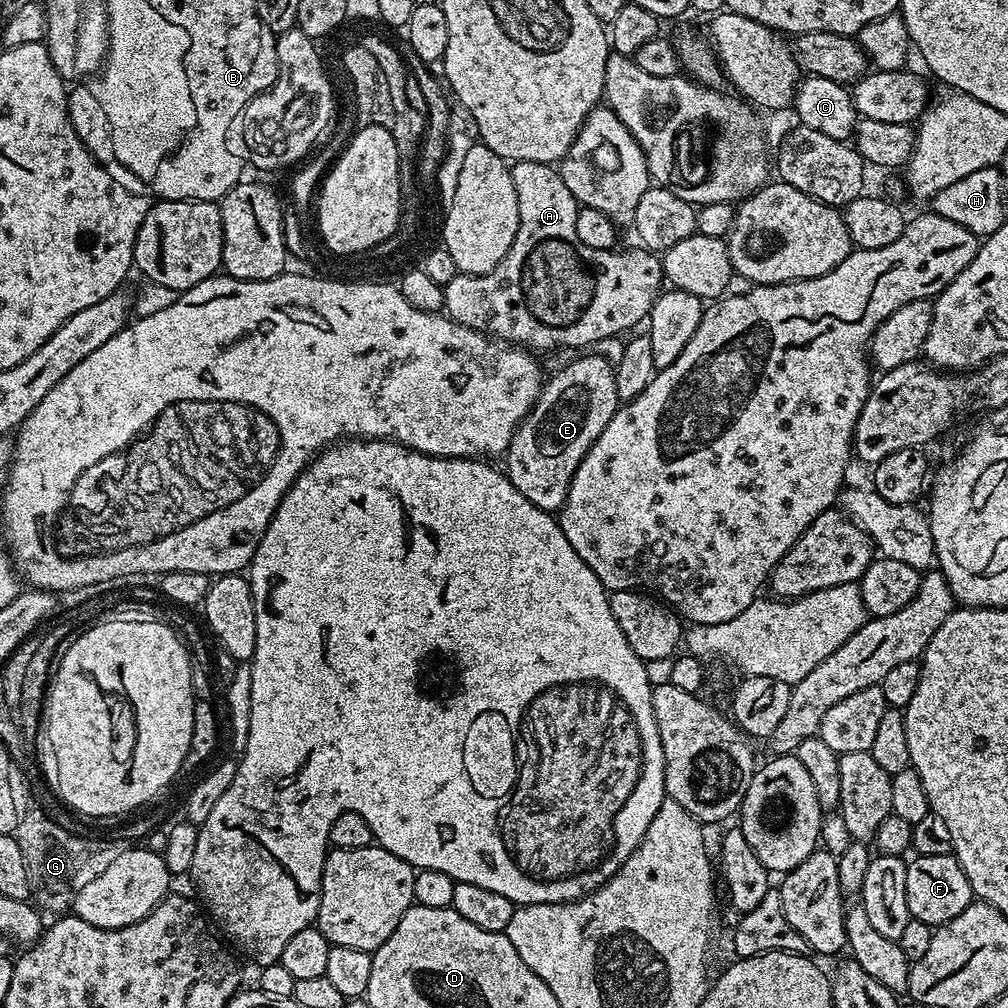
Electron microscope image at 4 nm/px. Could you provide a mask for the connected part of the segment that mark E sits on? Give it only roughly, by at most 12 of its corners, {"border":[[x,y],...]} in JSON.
{"border":[[568,384],[516,428],[506,475],[553,514],[614,418],[592,384]]}

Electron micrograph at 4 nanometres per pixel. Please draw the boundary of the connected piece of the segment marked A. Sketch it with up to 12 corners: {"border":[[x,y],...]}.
{"border":[[515,161],[518,234],[444,285],[455,324],[537,353],[643,321],[643,246],[590,250],[551,164]]}

